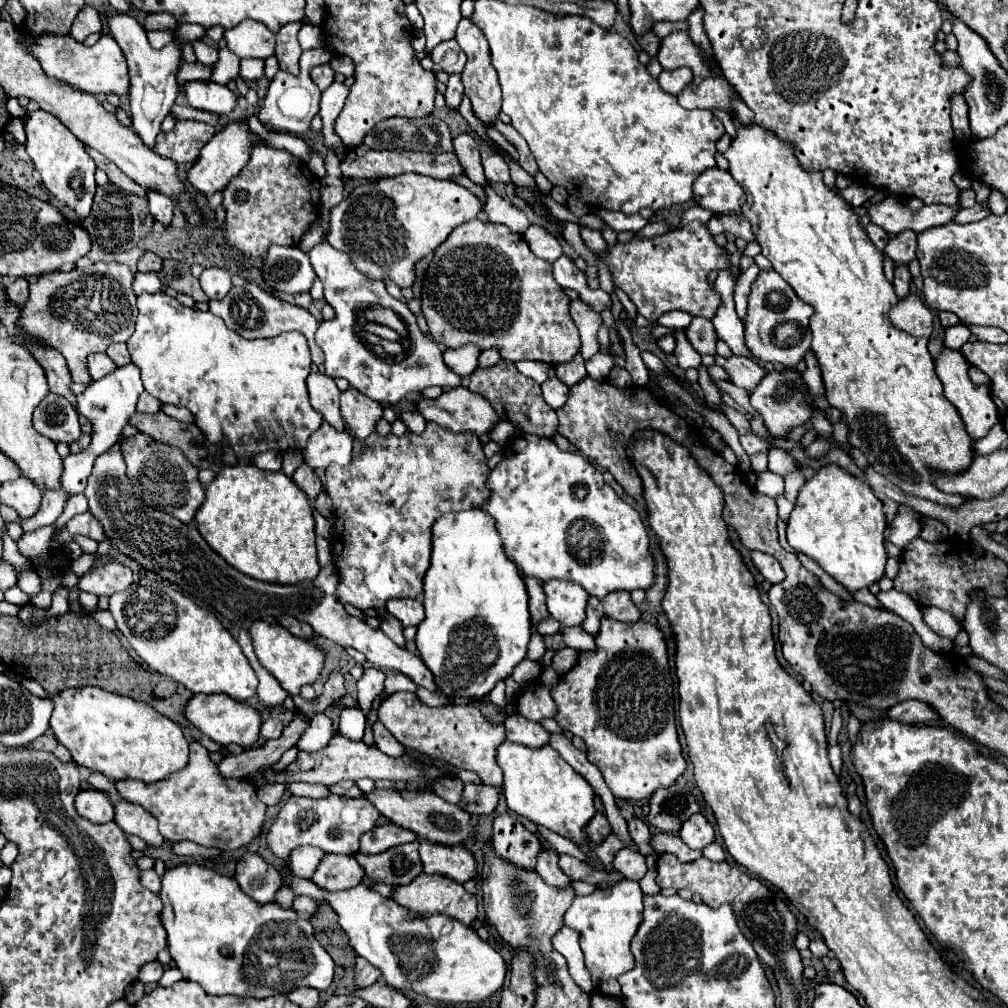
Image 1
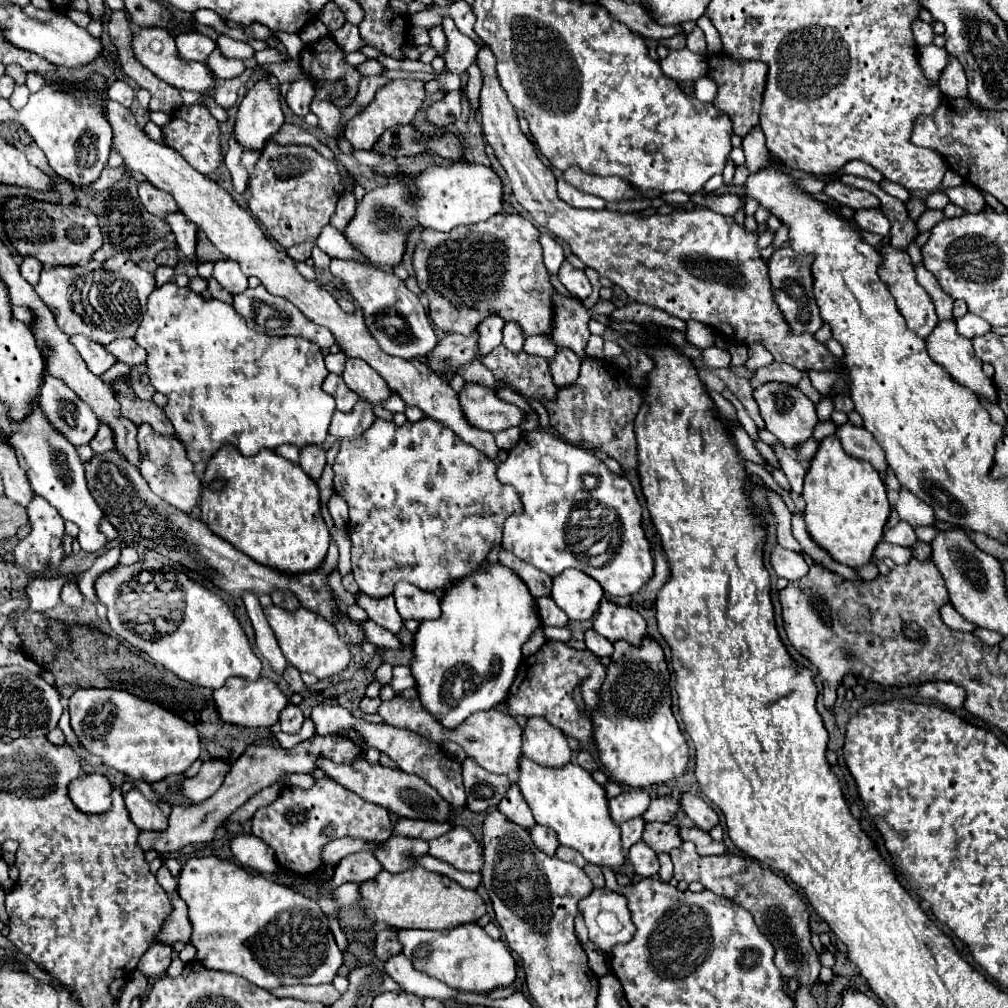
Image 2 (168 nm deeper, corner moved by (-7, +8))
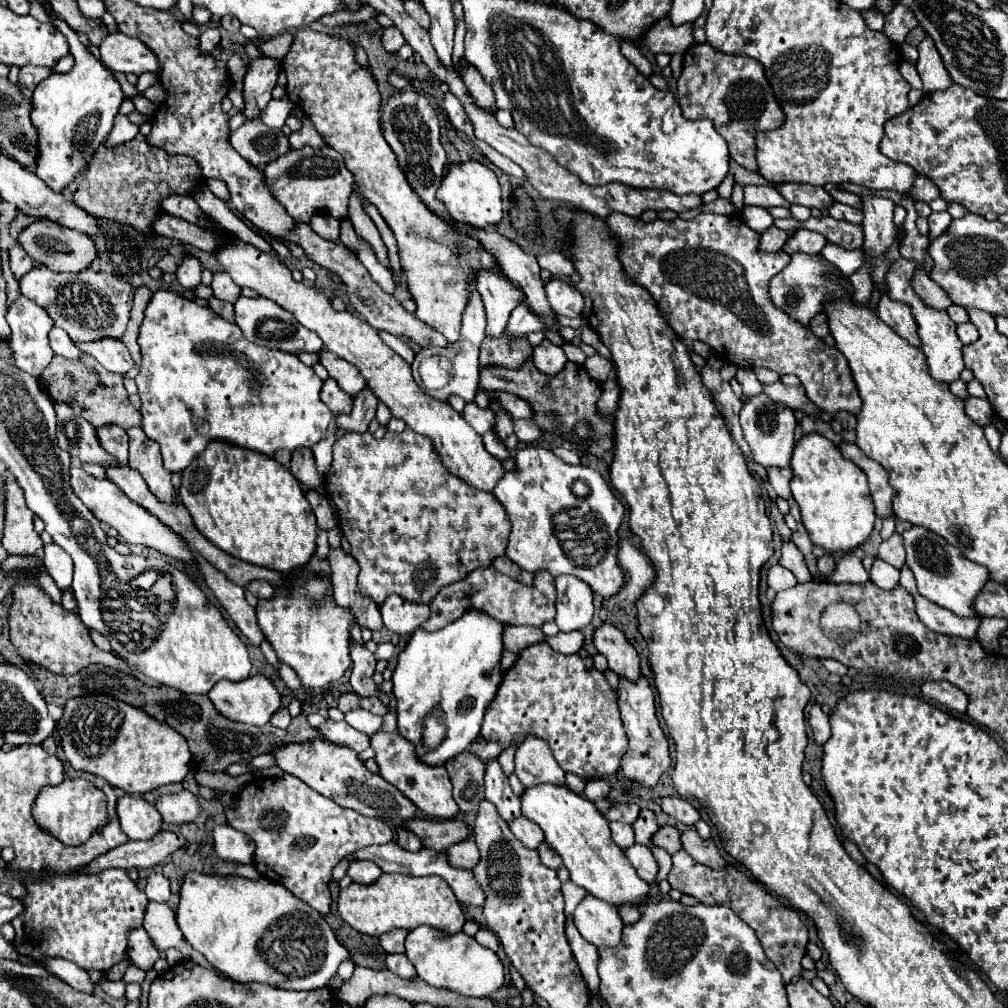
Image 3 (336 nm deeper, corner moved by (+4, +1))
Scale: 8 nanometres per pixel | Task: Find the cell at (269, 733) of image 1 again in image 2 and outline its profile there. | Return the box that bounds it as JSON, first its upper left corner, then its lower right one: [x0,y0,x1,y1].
[279,702,305,734]

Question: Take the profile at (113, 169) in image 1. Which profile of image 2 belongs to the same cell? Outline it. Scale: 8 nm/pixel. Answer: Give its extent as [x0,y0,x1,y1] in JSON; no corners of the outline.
[139,182,181,220]

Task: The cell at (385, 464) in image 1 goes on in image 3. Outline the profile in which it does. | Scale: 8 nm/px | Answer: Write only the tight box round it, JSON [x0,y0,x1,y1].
[324,429,512,605]

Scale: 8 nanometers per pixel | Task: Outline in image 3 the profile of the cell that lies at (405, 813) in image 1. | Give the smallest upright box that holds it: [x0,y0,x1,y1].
[274,739,418,825]

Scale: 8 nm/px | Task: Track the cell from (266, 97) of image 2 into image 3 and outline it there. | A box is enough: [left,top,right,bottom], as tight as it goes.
[242,57,280,119]

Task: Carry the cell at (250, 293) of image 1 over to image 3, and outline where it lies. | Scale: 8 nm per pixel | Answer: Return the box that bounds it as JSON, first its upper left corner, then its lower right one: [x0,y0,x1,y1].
[234,297,322,353]

